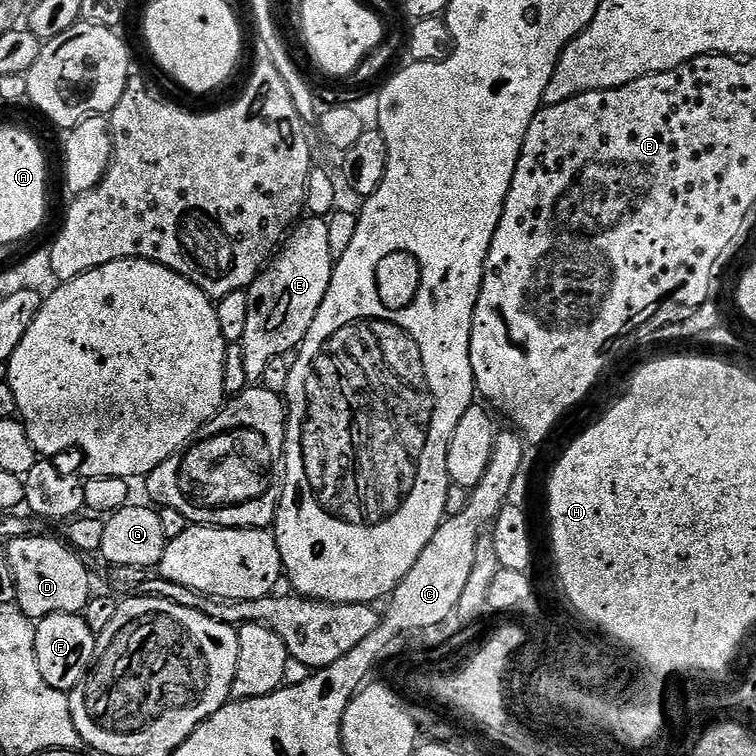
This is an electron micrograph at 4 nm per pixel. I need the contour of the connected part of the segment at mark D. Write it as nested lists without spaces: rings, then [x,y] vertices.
[[[33,534],[7,541],[9,566],[16,584],[16,602],[34,622],[59,612],[80,614],[92,600],[92,576],[85,561],[67,543],[59,544],[48,534]]]

